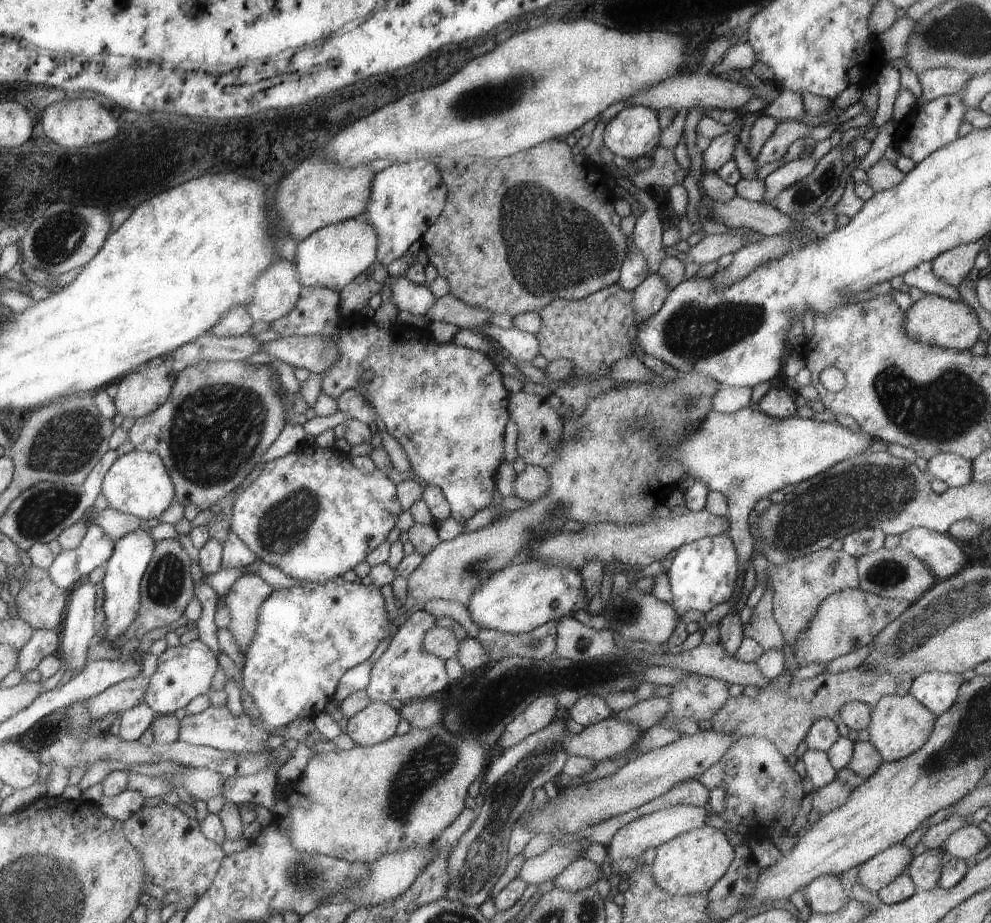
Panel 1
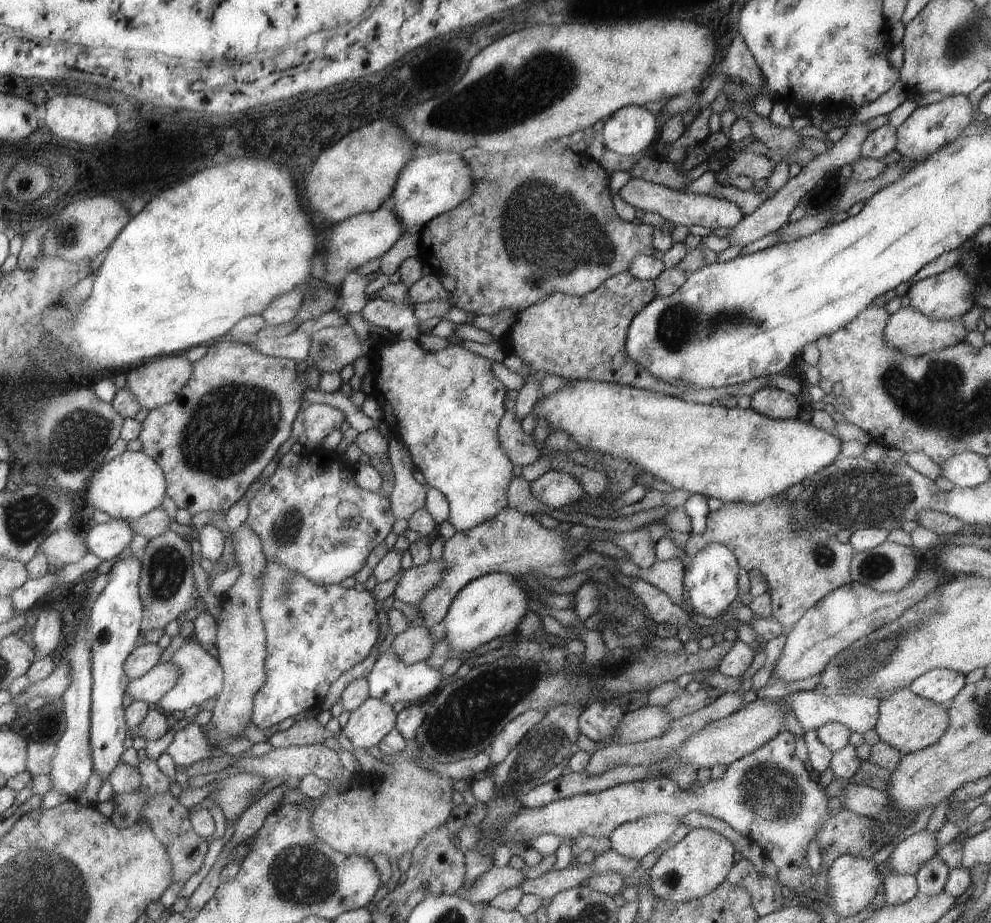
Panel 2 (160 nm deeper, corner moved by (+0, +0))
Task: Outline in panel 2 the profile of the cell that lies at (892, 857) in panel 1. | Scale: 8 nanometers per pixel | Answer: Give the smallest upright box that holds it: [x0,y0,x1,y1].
[885,829,938,875]

